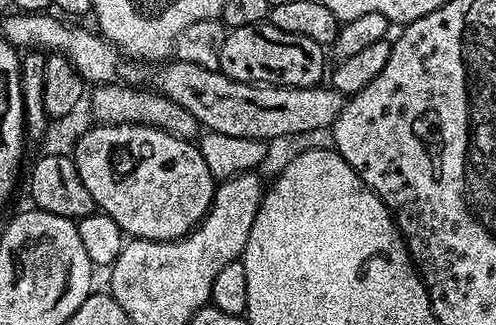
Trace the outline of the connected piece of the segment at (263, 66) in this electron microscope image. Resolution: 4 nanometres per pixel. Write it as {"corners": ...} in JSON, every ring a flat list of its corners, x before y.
{"corners":[[270,23,262,25,251,25,250,27,238,27,231,30,226,39,226,43,222,43,222,59,220,60,220,72,224,73,230,79,235,81,251,81,253,85,289,85,290,87,310,87,311,85,321,84,322,78,325,76,326,65,324,69,324,53,326,57,325,46,314,43,314,39,302,39,302,35,289,35,286,31,278,31,278,27,274,27]]}

